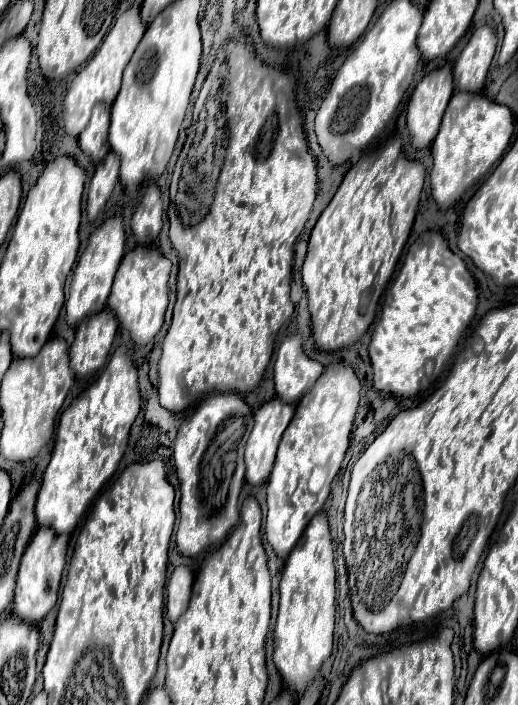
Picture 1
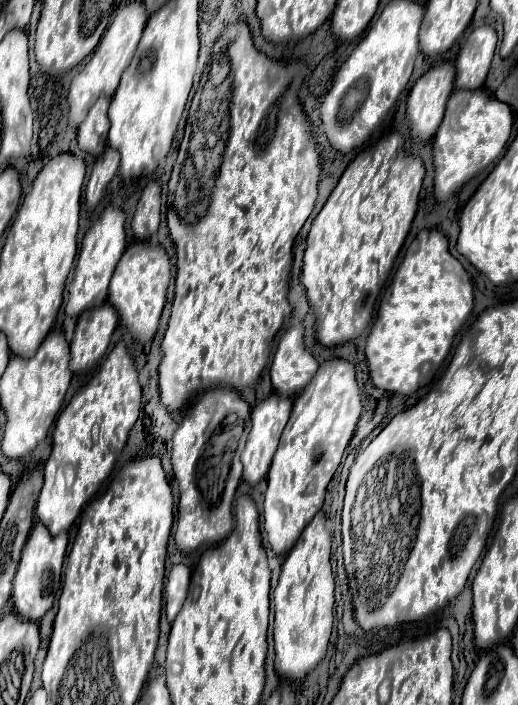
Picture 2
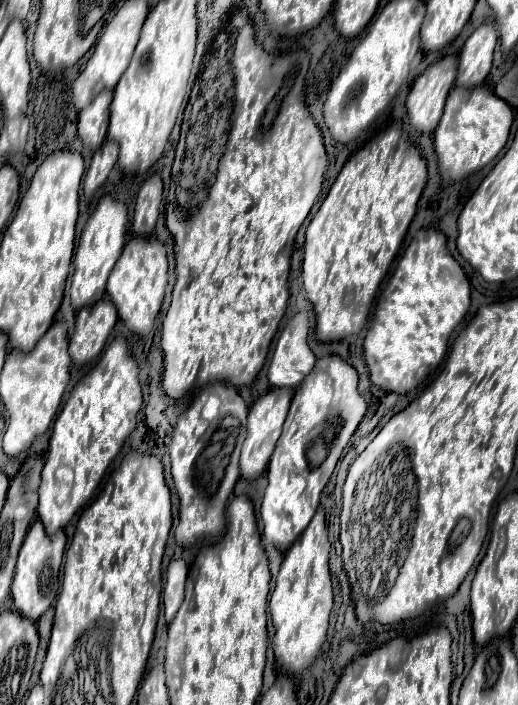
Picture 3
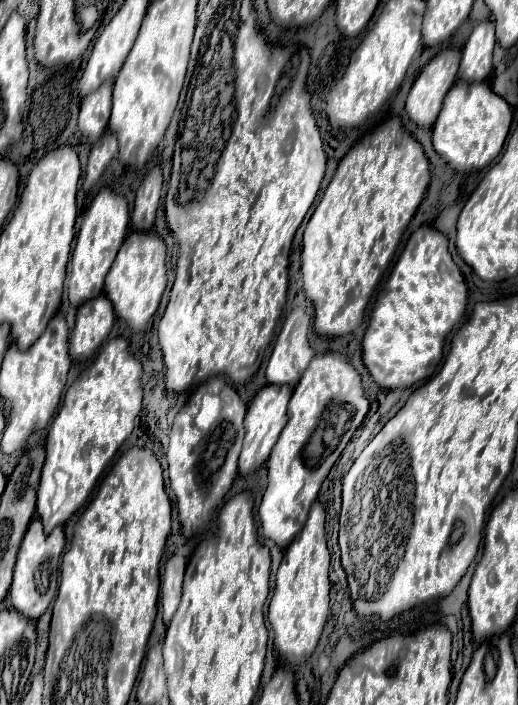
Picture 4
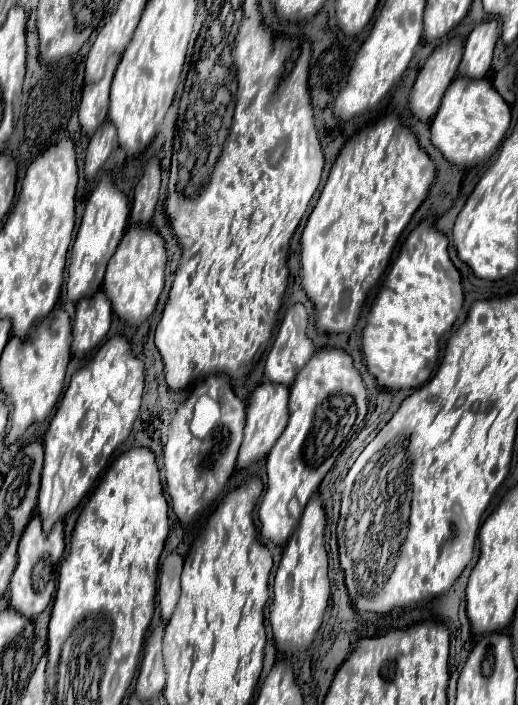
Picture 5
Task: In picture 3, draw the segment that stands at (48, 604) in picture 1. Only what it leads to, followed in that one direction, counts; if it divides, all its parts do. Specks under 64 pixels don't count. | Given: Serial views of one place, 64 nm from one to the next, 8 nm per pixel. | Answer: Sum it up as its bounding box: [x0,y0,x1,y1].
[12,520,52,620]

